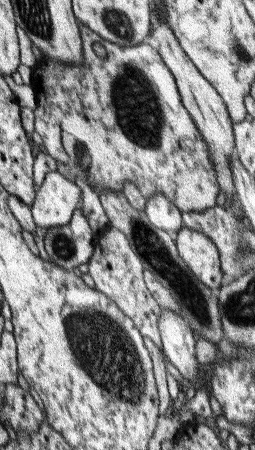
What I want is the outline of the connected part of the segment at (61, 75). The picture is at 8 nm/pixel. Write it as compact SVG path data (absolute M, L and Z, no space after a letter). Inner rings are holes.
M88 26L80 28L80 38L84 52L80 64L40 56L32 66L32 88L36 92L36 108L32 110L34 132L42 140L44 154L50 154L56 162L68 164L72 168L72 158L68 158L62 148L62 134L70 134L74 142L80 142L82 156L88 156L88 168L84 168L82 178L80 170L74 170L74 176L82 186L88 186L96 194L120 194L124 184L132 182L146 200L154 194L164 194L180 212L204 212L216 206L214 200L220 192L208 148L200 140L190 114L182 106L176 80L168 66L162 62L160 52L150 48L146 42L126 48L116 46L100 38ZM96 44L104 50L104 56L94 52Z

